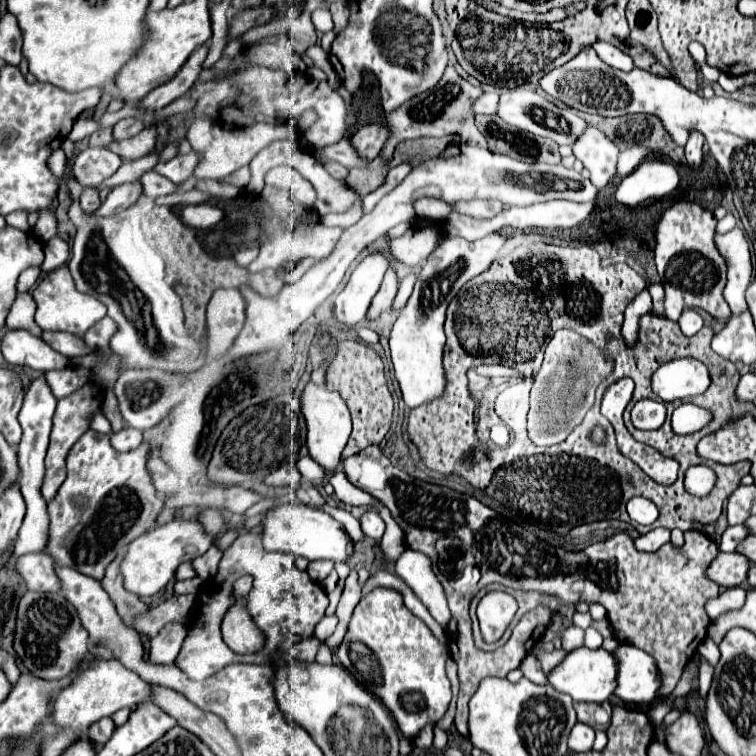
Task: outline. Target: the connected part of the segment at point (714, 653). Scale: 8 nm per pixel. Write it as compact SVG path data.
M705 638L699 644L699 652L701 652L703 659L707 660L713 667L716 666L717 660L720 658L720 651L718 645L711 638Z

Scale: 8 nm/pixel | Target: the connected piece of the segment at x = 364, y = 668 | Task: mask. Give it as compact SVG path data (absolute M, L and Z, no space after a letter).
M373 588L359 600L335 654L353 678L383 702L405 738L415 738L423 726L435 724L447 712L451 702L451 682L445 674L449 650L403 604L397 590Z

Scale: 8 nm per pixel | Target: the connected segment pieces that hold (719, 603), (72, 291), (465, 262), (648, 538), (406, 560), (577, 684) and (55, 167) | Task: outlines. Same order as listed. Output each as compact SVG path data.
M735 586L735 588L727 588L723 590L715 600L707 602L707 614L711 620L719 618L721 614L729 612L729 610L739 610L745 604L745 588Z
M63 264L51 272L47 272L39 284L31 290L31 294L37 300L37 312L35 312L35 322L41 330L51 330L51 332L69 332L75 334L77 338L83 338L83 334L99 320L105 316L107 308L99 304L93 296L83 296L77 292L73 278L69 274L69 268Z
M497 232L475 242L467 242L455 236L455 238L445 238L427 258L427 264L419 274L423 284L415 284L415 290L409 302L405 304L405 308L399 312L399 318L393 324L391 338L389 338L395 378L399 382L403 402L409 408L417 408L421 404L433 402L443 396L445 384L447 384L445 370L443 370L445 310L451 298L461 290L465 282L469 282L471 278L475 278L477 274L485 272L491 266L491 262L497 258L503 244L505 244L505 238Z
M655 528L655 530L639 536L635 540L635 548L639 548L641 552L655 552L665 544L665 536L667 536L667 528Z
M407 548L395 562L395 574L405 580L405 584L425 604L429 614L441 626L447 626L447 620L451 620L447 598L439 578L431 570L431 558L423 552Z
M577 648L569 652L549 674L547 674L549 684L557 692L565 692L573 698L573 702L597 702L601 704L603 700L609 700L615 690L615 658L603 650L589 650L589 648Z
M59 148L59 150L55 150L55 152L51 154L51 158L49 158L49 168L51 168L51 172L53 172L57 178L63 178L65 162L67 162L67 158L65 158L63 148Z

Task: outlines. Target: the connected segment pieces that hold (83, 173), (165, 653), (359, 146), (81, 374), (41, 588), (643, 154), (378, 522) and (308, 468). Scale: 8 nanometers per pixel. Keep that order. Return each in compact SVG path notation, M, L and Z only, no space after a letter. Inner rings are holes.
M85 148L75 160L73 174L79 184L99 186L119 170L121 162L123 160L107 148Z
M177 622L165 624L157 636L151 638L151 648L149 648L149 660L153 664L171 664L175 662L181 644L187 636L187 628Z
M365 124L361 126L355 136L351 136L351 146L359 152L359 156L363 156L365 160L373 160L379 150L383 148L387 138L387 128L379 126L379 124Z
M53 370L53 372L45 372L45 378L53 394L61 398L75 392L75 388L81 388L81 384L85 384L91 378L91 372L89 370Z
M23 554L17 558L15 568L19 576L25 580L29 590L37 590L37 592L57 592L59 590L53 564L47 554Z
M627 146L621 150L617 160L617 176L631 174L645 158L649 156L649 150L643 146Z
M369 510L361 516L361 530L365 536L369 536L373 540L381 540L381 536L385 532L385 524L373 510Z
M303 456L299 462L297 462L299 470L301 470L301 476L307 480L307 482L319 482L325 478L325 470L323 466L319 466L311 456Z

